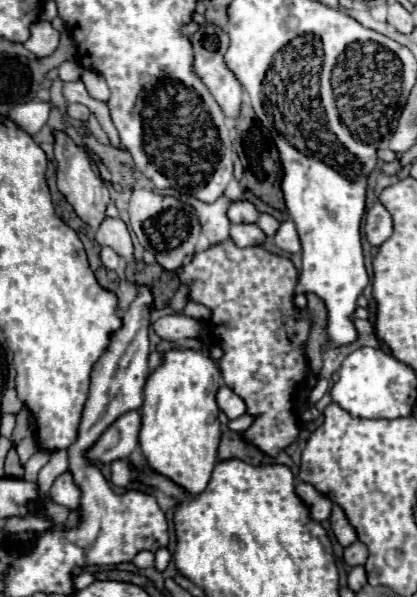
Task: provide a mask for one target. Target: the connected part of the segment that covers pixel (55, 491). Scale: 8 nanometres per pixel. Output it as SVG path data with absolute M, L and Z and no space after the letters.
M64 472L54 480L48 496L50 496L52 502L74 510L74 508L78 508L78 502L80 502L80 488L76 488L72 474Z

